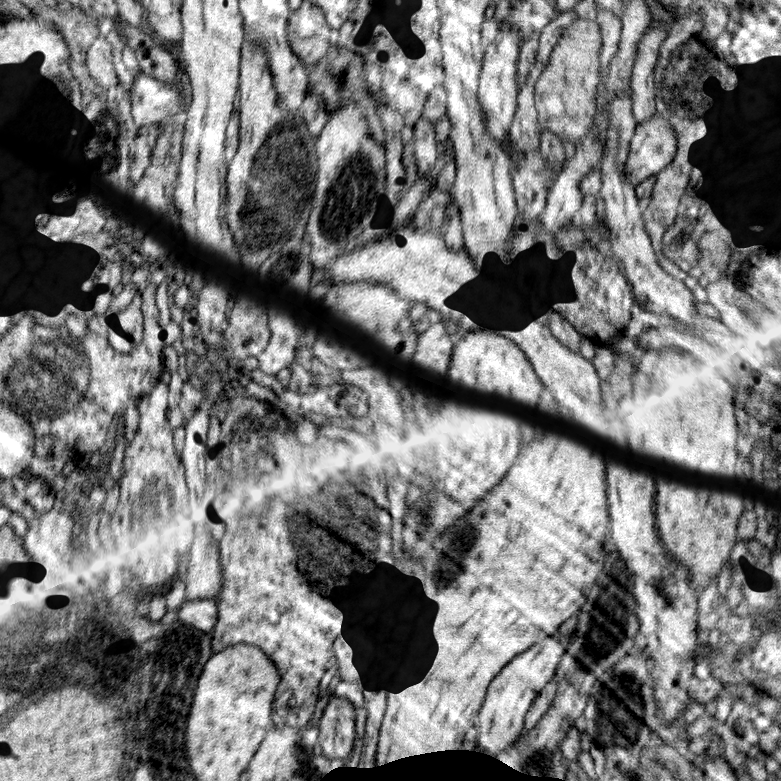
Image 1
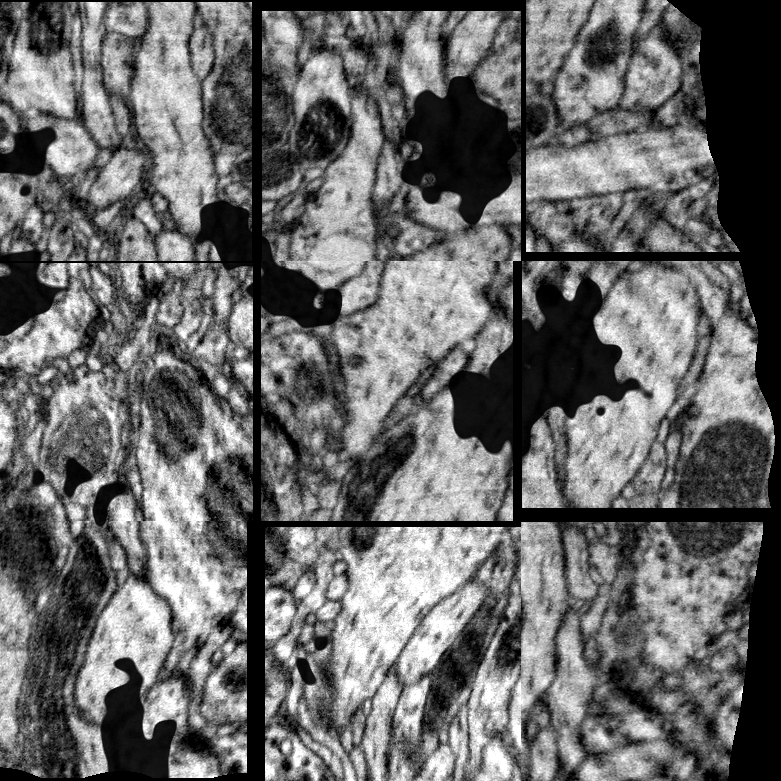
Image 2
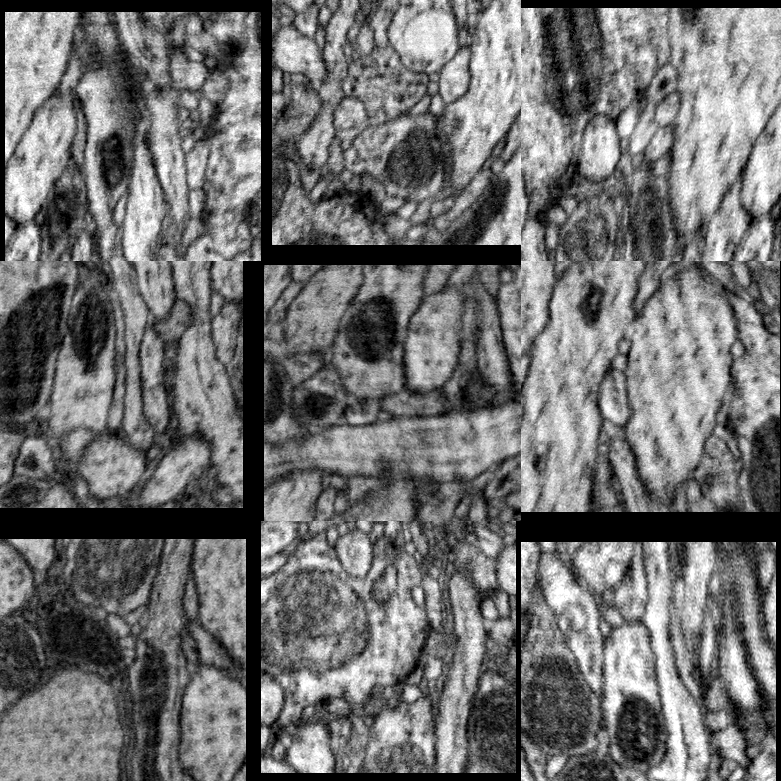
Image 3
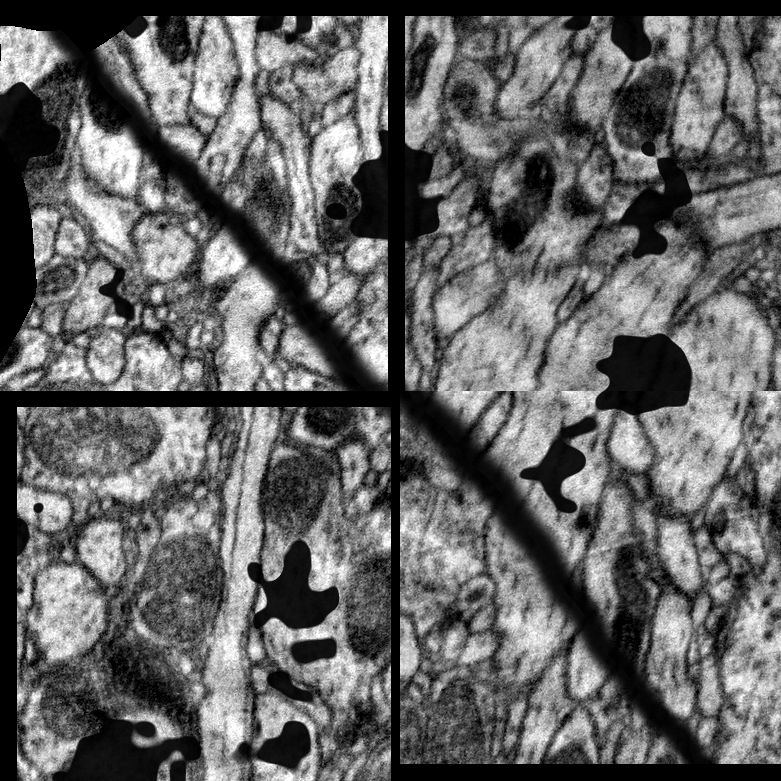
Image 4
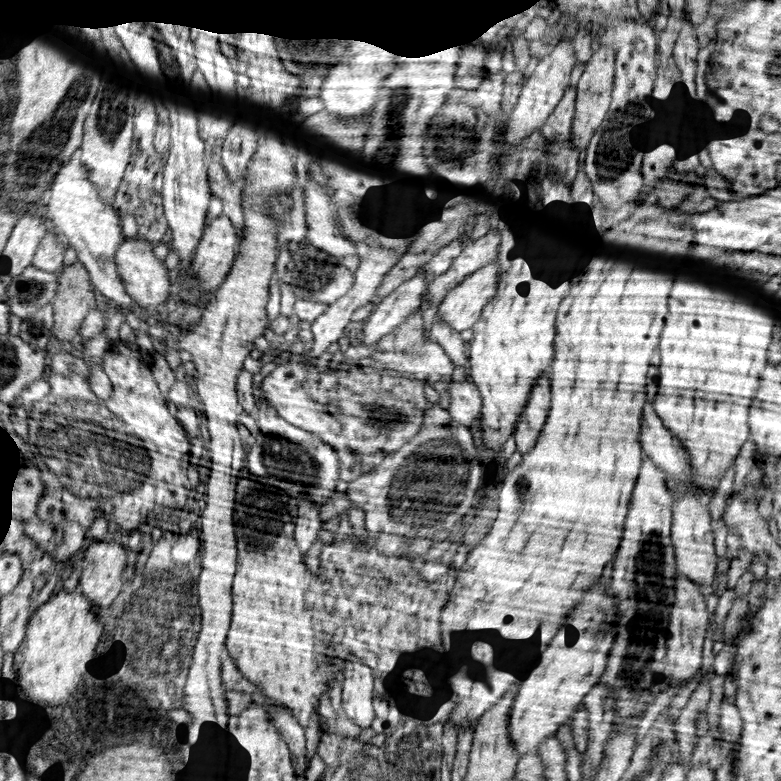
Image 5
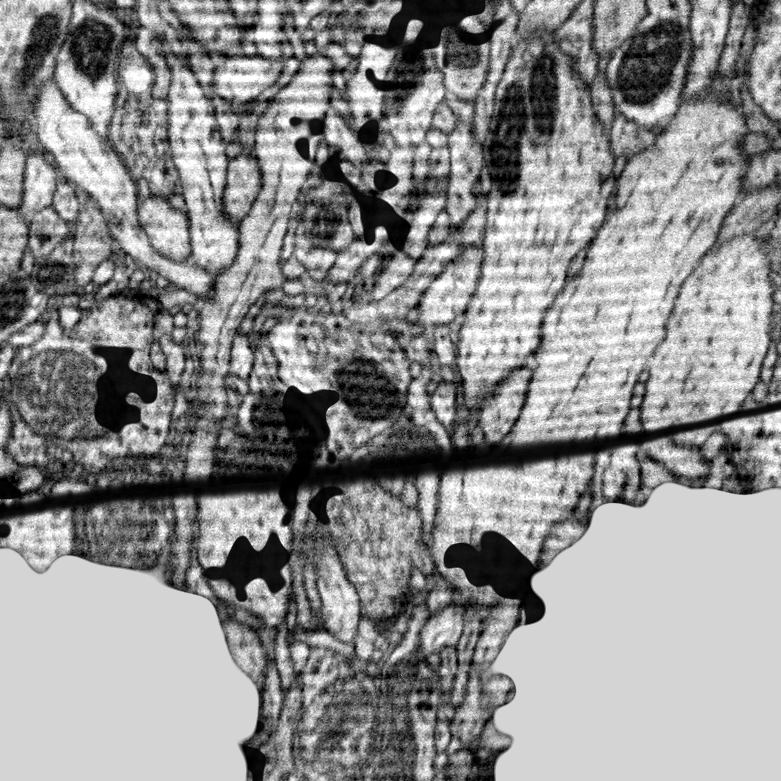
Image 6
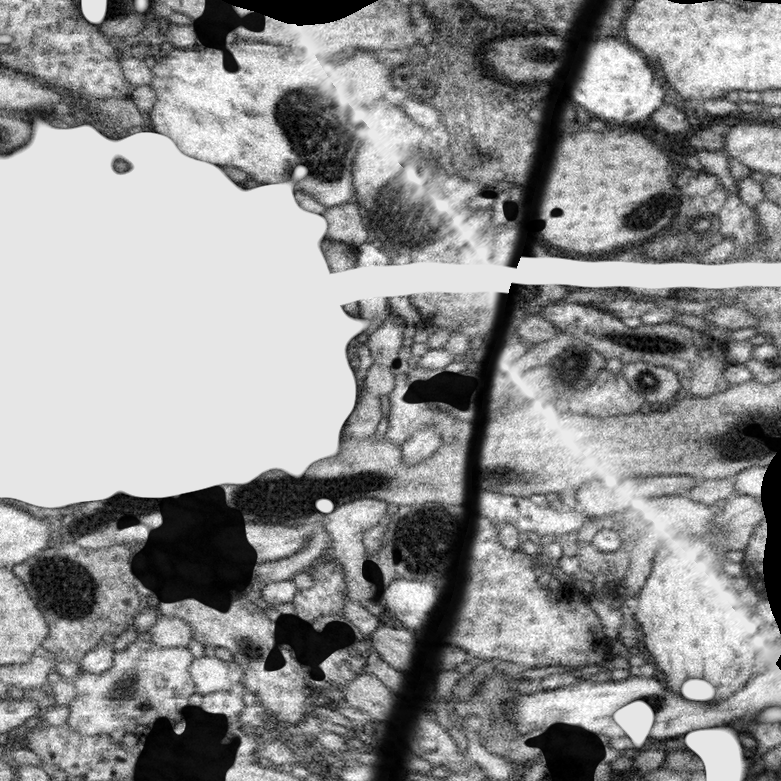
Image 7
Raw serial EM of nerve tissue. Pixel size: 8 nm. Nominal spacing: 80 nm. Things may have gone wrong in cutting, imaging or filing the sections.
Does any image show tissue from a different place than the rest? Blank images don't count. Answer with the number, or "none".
7

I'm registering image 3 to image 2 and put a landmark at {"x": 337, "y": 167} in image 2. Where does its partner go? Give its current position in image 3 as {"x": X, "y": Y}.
{"x": 663, "y": 779}

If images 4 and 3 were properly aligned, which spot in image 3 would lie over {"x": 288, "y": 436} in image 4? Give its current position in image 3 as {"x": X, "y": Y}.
{"x": 495, "y": 662}

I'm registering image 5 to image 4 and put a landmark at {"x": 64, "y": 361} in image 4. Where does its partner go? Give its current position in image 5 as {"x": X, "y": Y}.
{"x": 57, "y": 376}

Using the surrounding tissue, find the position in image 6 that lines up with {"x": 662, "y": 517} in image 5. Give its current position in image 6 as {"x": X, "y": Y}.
{"x": 631, "y": 487}

